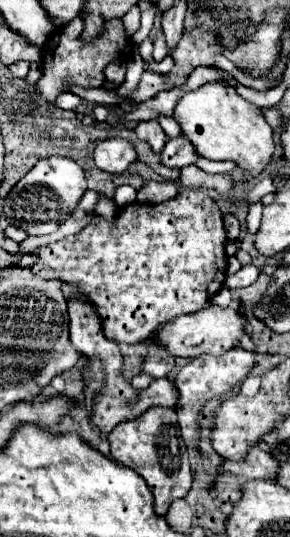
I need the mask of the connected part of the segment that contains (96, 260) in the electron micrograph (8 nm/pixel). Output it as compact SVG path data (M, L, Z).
M181 190L175 198L161 204L127 204L121 208L115 222L97 220L83 228L77 236L67 236L39 248L39 260L31 268L39 278L59 278L77 284L79 292L95 304L97 314L103 320L105 336L117 342L135 344L151 340L157 328L175 316L205 308L205 304L223 288L227 270L225 244L227 232L217 202L201 190Z

